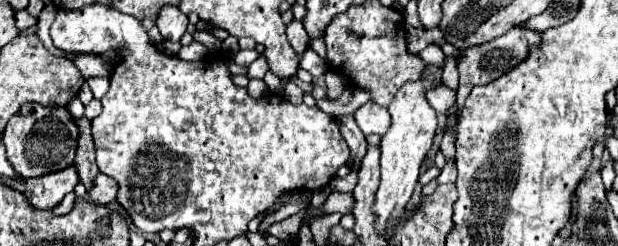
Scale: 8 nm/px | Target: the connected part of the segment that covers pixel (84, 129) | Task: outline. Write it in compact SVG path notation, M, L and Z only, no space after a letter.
M85 116L77 118L75 122L79 126L79 146L77 146L77 156L75 156L75 168L79 172L80 182L89 191L99 174L99 168L95 166L95 144L91 138L91 124Z

